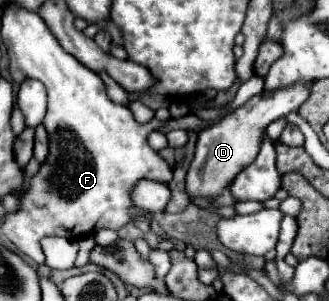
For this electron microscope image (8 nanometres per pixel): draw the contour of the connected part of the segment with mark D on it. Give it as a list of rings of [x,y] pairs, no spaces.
[[[299,83],[297,87],[293,85],[289,89],[255,95],[251,101],[247,101],[243,107],[221,119],[217,125],[201,131],[195,147],[195,157],[187,171],[187,193],[191,197],[217,199],[217,195],[221,195],[221,191],[235,179],[235,175],[245,165],[253,163],[253,159],[261,149],[267,125],[279,117],[285,117],[291,111],[297,111],[299,103],[303,103],[309,97],[309,91],[311,83],[309,85]]]

